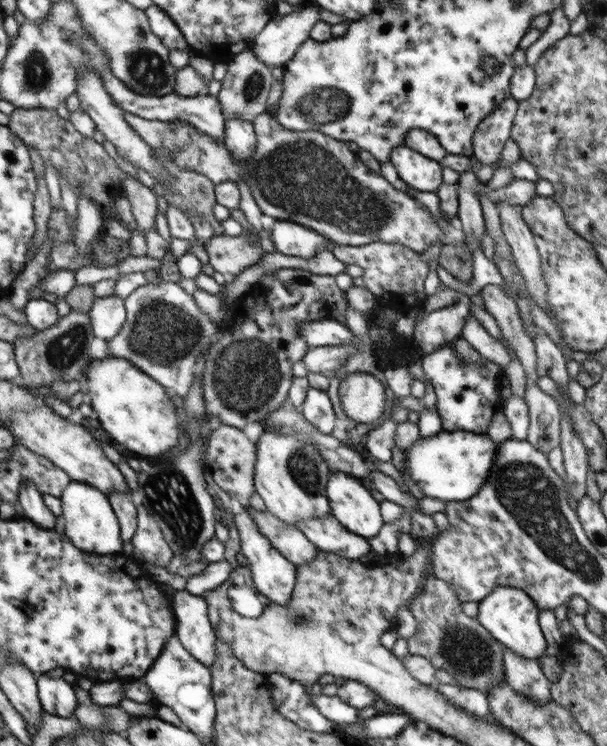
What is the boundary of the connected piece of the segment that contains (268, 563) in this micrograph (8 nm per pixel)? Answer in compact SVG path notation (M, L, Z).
M248 511L236 514L235 524L241 540L242 554L249 562L248 566L252 571L253 581L257 593L263 594L282 606L292 602L293 588L297 577L297 565L292 564L283 554L280 554L276 547L262 532L260 532L257 522L252 518Z

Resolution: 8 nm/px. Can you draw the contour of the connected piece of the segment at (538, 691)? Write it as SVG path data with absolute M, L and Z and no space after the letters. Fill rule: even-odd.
M503 646L505 664L505 681L510 688L526 698L531 698L539 704L547 704L551 700L552 684L543 673L540 660L524 658L513 650Z

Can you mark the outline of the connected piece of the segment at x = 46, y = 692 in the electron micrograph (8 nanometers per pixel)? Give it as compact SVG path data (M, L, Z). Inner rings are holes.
M40 673L36 676L39 699L45 712L64 718L73 716L76 710L74 687L63 677L52 678L47 673Z

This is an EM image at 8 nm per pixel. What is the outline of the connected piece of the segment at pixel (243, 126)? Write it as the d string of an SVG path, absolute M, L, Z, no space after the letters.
M226 118L224 140L233 160L251 160L255 155L257 139L250 120Z

